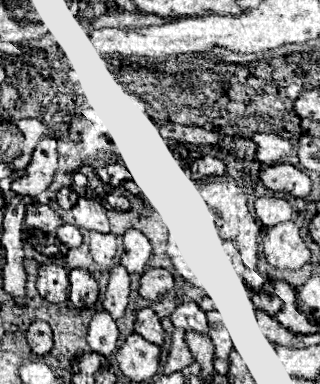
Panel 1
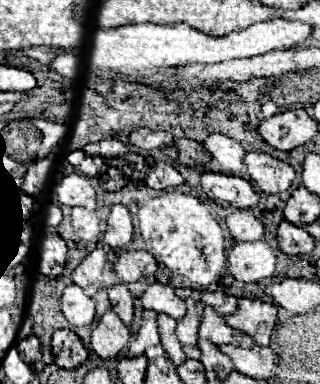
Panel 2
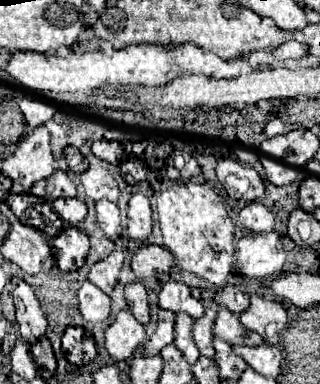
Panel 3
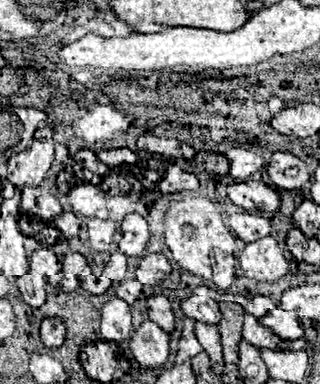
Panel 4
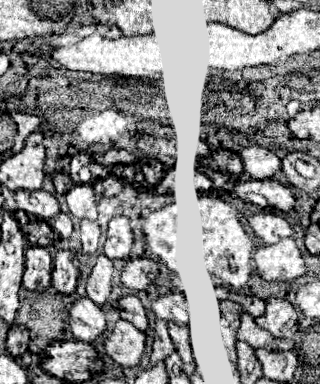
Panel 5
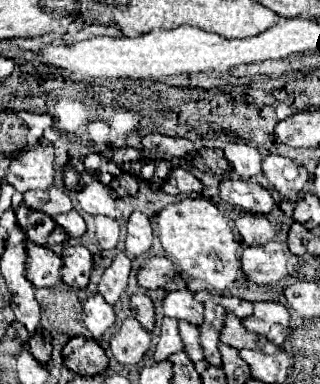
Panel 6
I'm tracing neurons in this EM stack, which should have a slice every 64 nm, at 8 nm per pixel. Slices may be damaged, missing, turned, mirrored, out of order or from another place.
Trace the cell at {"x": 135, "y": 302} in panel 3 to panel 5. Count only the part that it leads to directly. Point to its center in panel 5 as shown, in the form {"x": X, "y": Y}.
{"x": 133, "y": 311}

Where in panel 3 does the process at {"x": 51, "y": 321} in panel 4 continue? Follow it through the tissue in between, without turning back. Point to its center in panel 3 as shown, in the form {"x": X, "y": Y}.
{"x": 43, "y": 354}

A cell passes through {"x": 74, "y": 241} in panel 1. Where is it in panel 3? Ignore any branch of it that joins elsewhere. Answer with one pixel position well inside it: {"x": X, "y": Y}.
{"x": 68, "y": 209}

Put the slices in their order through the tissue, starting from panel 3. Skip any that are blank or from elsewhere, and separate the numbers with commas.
3, 2, 6, 5, 4, 1

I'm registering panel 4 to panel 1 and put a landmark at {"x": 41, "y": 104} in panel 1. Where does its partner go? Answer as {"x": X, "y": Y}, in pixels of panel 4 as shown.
{"x": 41, "y": 90}

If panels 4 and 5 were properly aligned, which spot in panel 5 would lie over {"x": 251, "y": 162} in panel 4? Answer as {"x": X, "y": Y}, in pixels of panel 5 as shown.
{"x": 271, "y": 162}

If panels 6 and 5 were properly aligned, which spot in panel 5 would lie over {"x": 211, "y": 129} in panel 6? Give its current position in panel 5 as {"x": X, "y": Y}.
{"x": 223, "y": 127}

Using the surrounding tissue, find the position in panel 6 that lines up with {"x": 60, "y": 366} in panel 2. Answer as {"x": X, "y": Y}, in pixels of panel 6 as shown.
{"x": 71, "y": 370}

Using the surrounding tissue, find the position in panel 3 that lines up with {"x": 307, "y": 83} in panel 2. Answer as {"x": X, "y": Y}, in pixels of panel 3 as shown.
{"x": 314, "y": 100}

